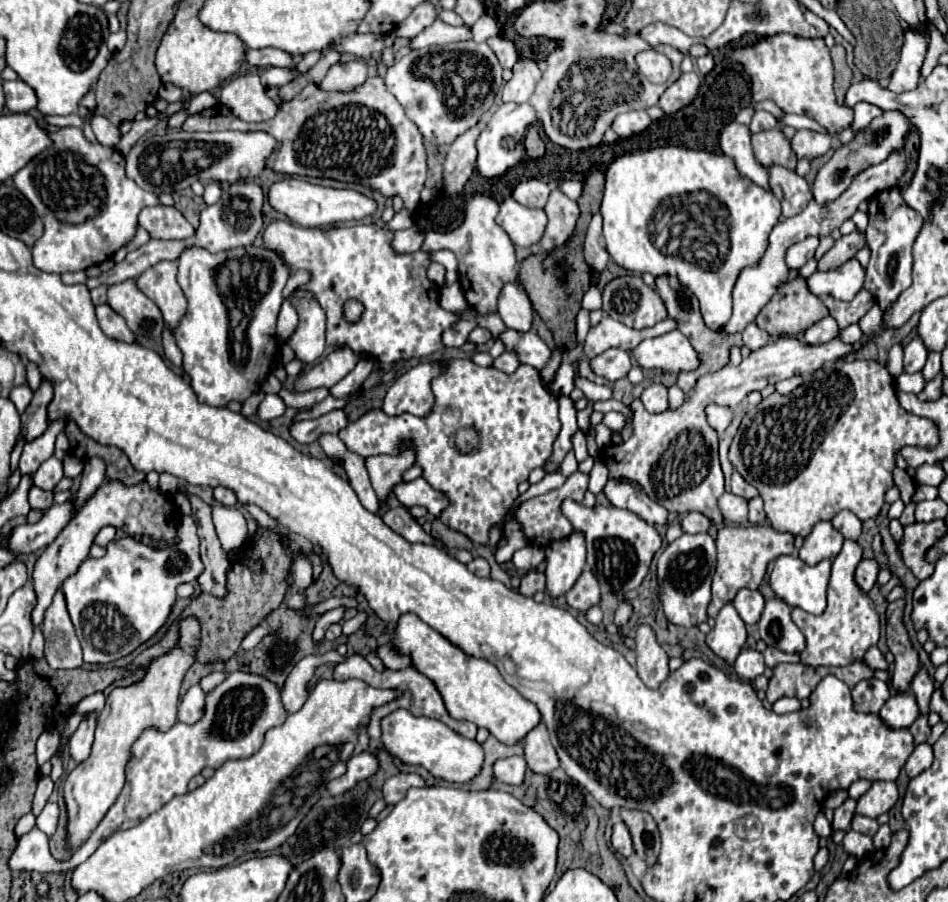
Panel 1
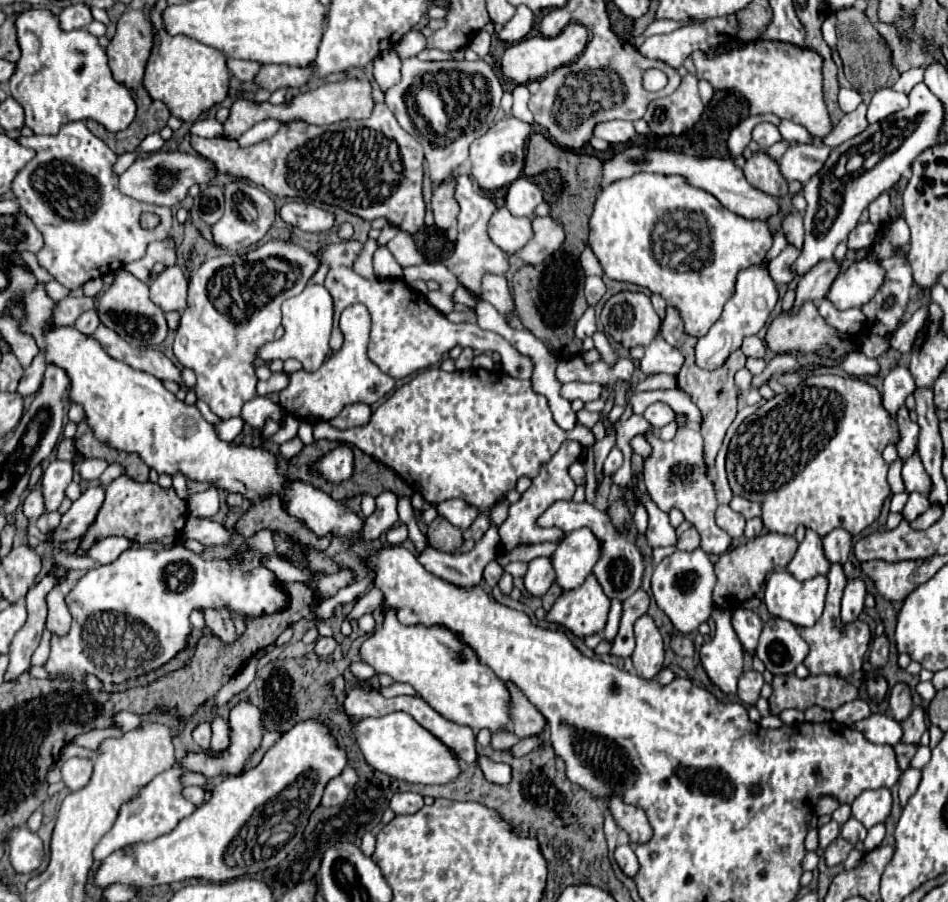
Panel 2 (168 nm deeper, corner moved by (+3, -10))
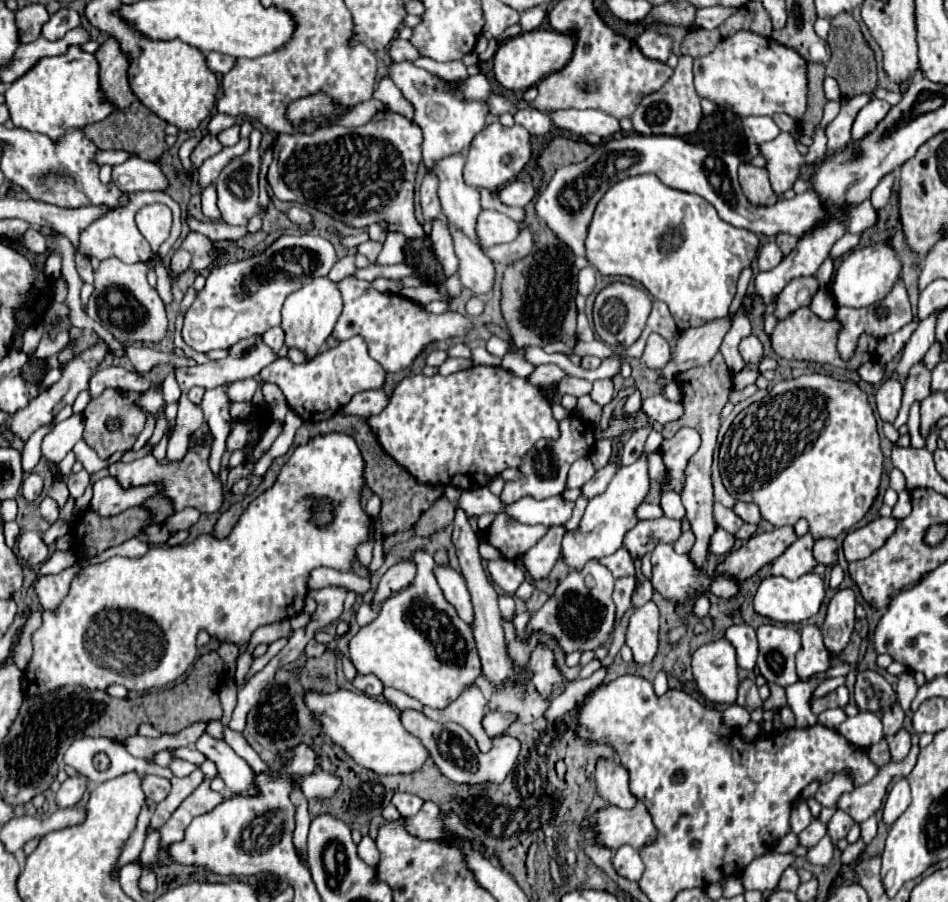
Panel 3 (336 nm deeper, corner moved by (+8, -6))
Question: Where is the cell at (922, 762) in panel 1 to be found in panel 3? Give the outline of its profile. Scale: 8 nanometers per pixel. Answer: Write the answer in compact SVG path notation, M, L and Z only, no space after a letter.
M902 778L892 786L892 790L890 790L888 798L886 798L884 824L890 828L900 818L900 814L904 814L908 804L910 804L910 784L908 784L906 778Z

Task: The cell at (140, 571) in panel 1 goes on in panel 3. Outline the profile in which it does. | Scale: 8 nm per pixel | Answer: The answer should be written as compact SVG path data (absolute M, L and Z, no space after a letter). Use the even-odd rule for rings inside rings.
M332 432L332 434L326 434L326 436L314 436L306 444L302 444L294 450L290 460L282 466L274 486L268 488L266 492L262 492L258 498L254 498L248 504L248 508L242 512L240 520L236 522L234 530L226 538L218 540L212 534L202 534L196 540L192 540L190 544L182 544L182 546L174 546L174 548L172 546L150 546L148 554L142 556L142 558L112 556L104 562L80 568L80 574L76 574L76 578L72 580L68 596L62 600L62 604L54 612L44 612L42 626L32 634L34 654L32 654L32 658L30 658L30 662L24 670L24 676L22 676L24 694L26 696L44 696L44 694L50 694L52 690L58 690L62 686L84 686L88 690L106 690L112 684L122 684L130 692L144 692L144 690L150 690L150 688L162 688L162 686L178 680L194 664L194 660L196 660L196 636L198 636L200 630L206 630L218 642L232 642L232 644L240 646L240 644L250 642L250 636L254 634L256 628L300 614L302 608L304 608L306 592L308 592L310 572L314 568L320 568L320 566L334 568L334 570L340 570L340 572L350 572L354 562L356 562L356 546L360 546L360 542L368 540L368 530L372 530L372 518L366 514L366 510L360 504L362 488L366 486L364 466L366 466L366 462L364 462L360 448L358 448L358 444L352 436L340 434L340 432ZM320 500L330 500L330 504L334 508L334 518L324 528L320 528L314 522L316 504Z

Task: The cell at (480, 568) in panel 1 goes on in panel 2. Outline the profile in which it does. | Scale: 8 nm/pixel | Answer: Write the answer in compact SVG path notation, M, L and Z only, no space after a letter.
M489 562L489 564L485 566L485 570L483 570L483 578L485 578L485 582L493 588L493 586L497 584L501 572L503 572L503 568L501 568L497 562Z

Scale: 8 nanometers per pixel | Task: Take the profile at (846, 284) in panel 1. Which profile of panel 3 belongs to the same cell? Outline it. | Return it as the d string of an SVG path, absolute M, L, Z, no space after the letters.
M872 244L862 250L850 252L850 256L840 264L834 276L832 294L836 298L836 304L848 306L848 308L864 308L878 302L880 298L886 298L888 290L892 290L892 286L900 278L900 268L902 268L902 262L896 250L888 244Z

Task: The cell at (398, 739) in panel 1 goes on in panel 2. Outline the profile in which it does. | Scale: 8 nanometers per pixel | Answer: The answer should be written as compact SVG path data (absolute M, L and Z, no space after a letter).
M393 712L381 718L365 718L353 724L355 740L373 770L405 782L419 784L445 784L453 782L461 774L461 760L453 750L449 750L437 736L429 734L421 724L417 724L405 712Z

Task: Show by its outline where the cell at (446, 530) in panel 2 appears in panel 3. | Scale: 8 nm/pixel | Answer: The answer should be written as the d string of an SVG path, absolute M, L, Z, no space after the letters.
M440 496L422 516L420 520L414 524L414 532L418 536L428 536L436 530L442 530L446 524L450 524L454 520L454 504L446 498Z

